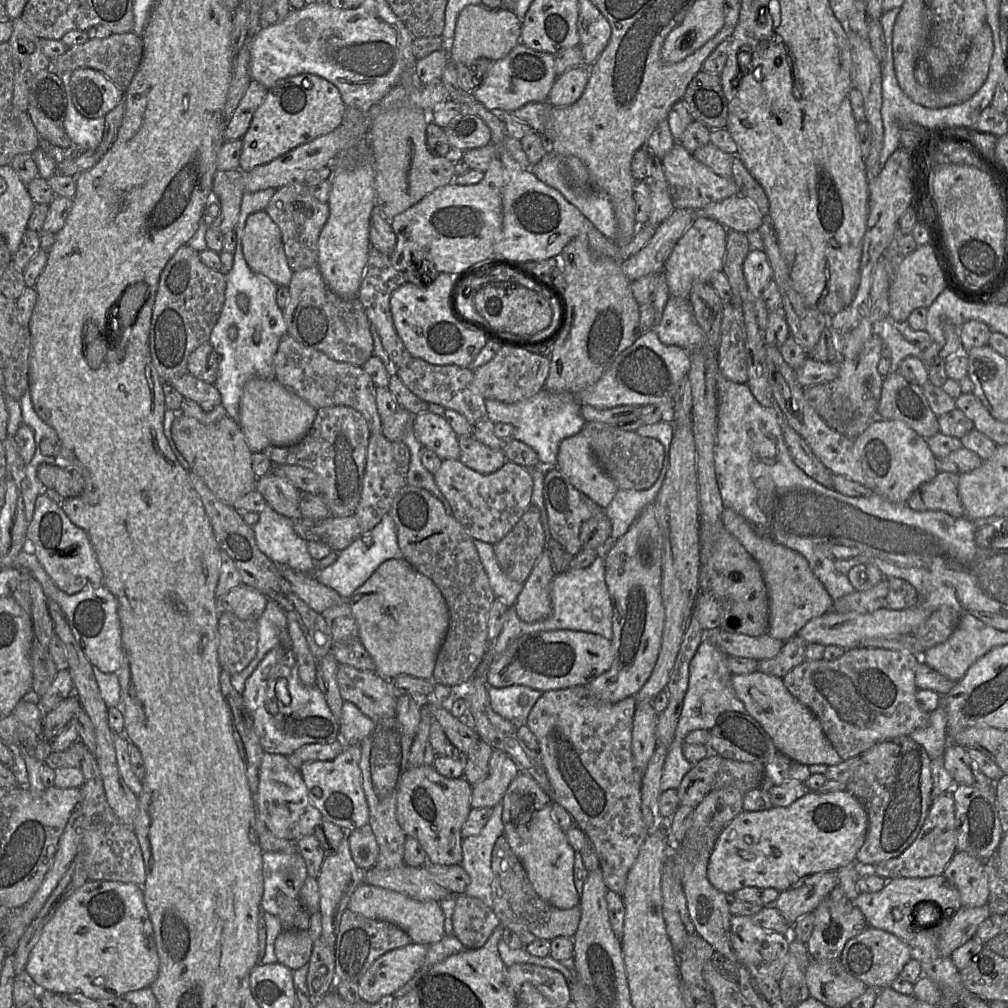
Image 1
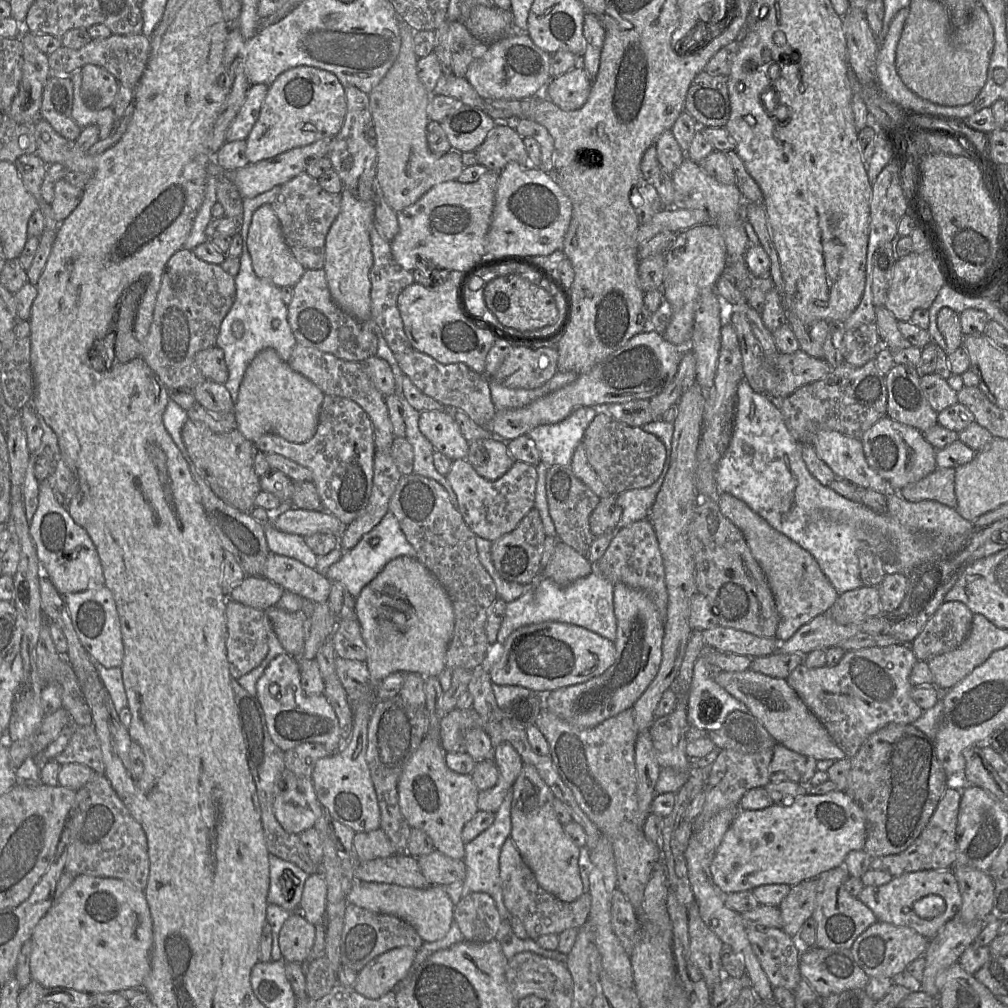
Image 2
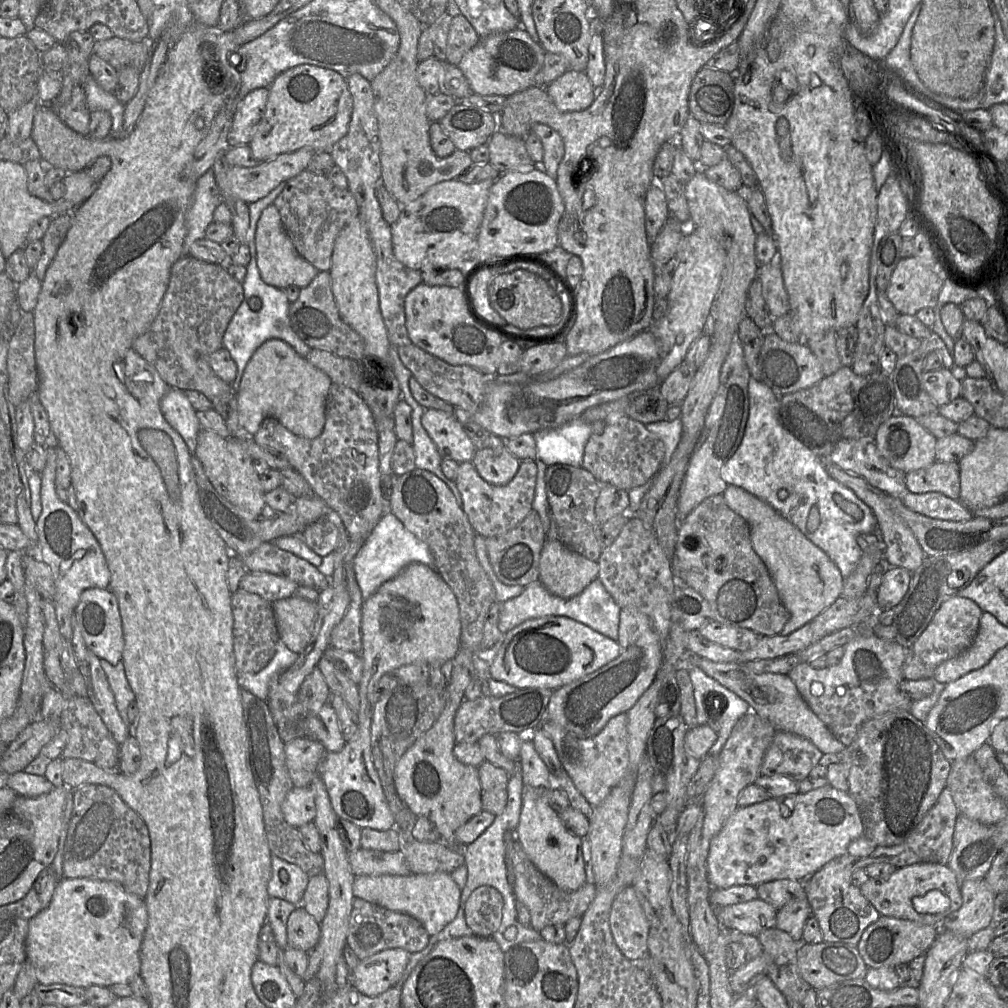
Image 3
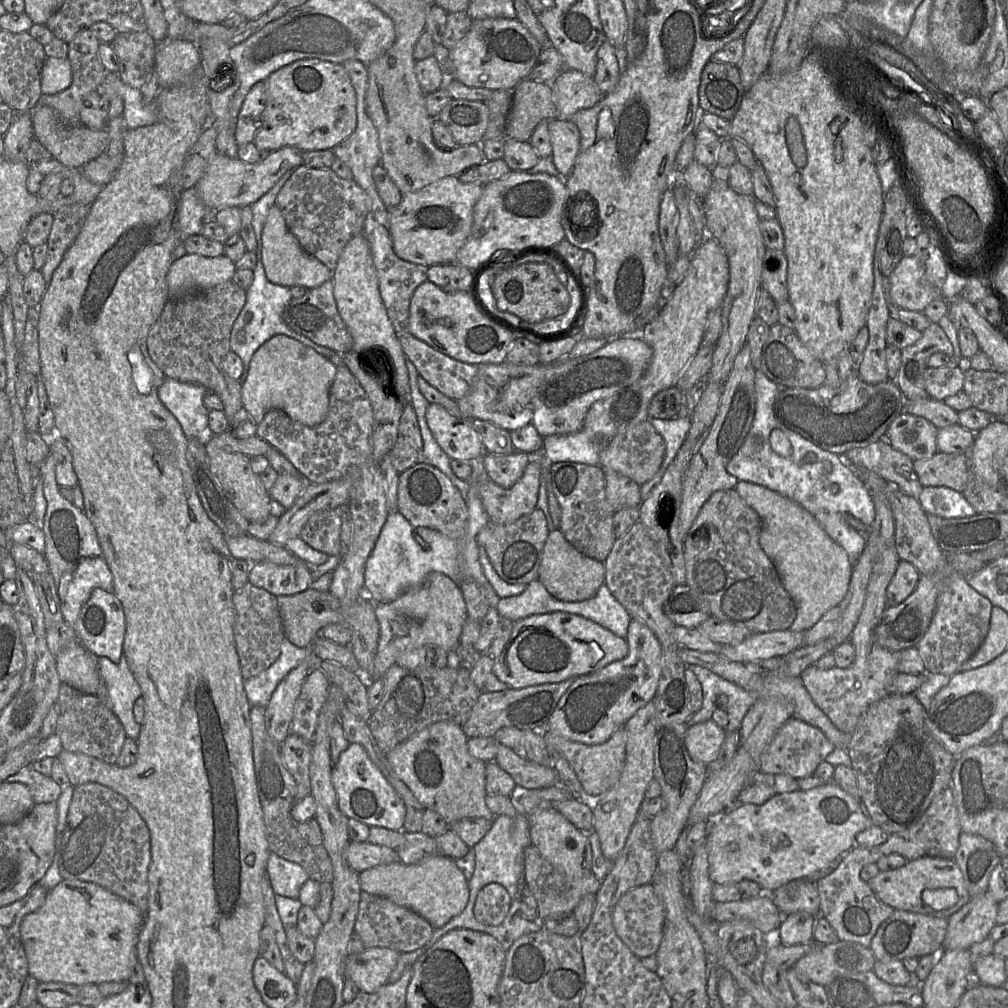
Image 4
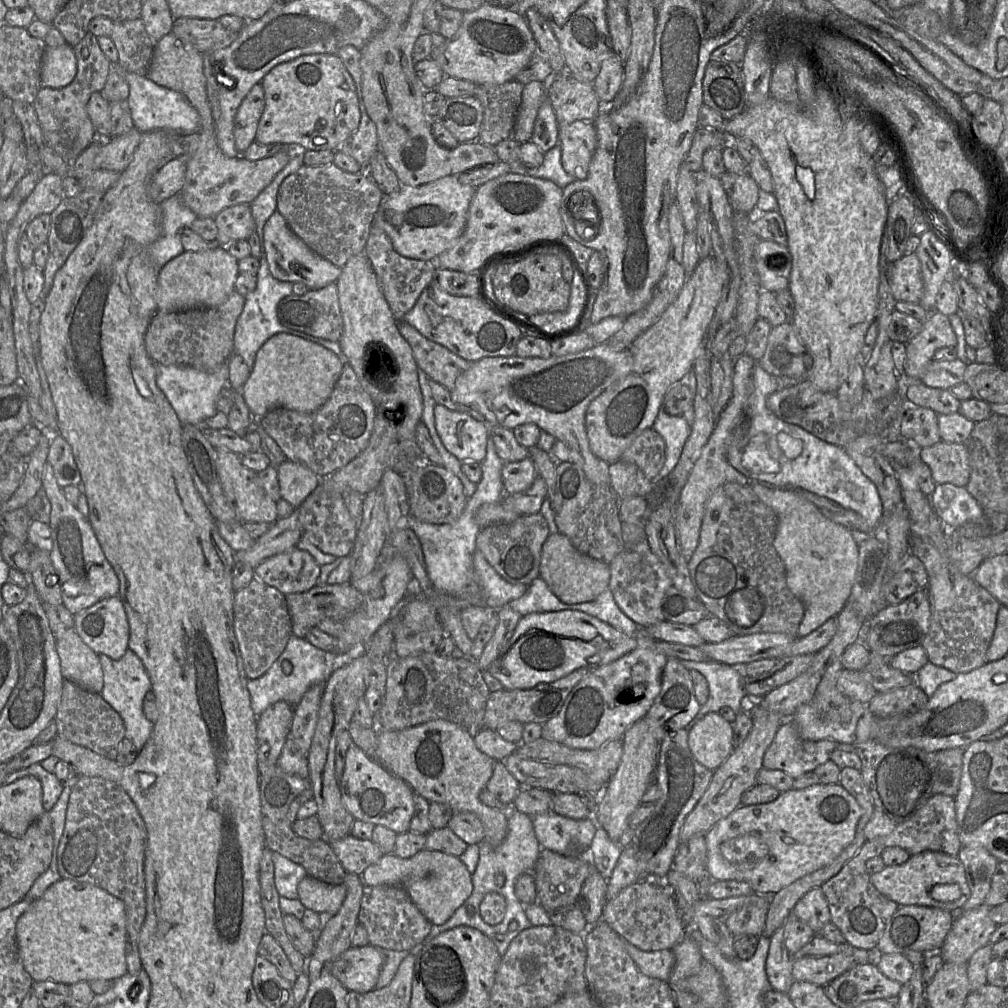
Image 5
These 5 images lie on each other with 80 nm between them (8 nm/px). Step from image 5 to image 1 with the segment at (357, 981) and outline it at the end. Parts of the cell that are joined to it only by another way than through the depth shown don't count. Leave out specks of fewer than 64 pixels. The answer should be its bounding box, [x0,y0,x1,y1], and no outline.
[358,943,428,1003]

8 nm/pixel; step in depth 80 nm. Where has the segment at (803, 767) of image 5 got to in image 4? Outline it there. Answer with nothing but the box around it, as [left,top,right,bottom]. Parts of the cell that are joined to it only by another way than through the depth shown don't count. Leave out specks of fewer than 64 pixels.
[759,717,835,780]

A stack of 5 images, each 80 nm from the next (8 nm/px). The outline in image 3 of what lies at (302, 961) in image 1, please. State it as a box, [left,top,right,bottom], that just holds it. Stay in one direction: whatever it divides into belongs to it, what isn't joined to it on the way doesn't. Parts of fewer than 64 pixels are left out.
[286,906,321,952]

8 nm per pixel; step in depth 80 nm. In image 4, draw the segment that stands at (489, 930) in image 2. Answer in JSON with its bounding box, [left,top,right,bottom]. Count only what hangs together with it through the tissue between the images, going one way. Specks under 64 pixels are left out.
[473,883,510,926]

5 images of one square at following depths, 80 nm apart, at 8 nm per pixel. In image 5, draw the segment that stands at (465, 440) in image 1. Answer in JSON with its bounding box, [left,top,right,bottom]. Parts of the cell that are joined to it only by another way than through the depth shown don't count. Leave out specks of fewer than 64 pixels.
[501,456,538,495]

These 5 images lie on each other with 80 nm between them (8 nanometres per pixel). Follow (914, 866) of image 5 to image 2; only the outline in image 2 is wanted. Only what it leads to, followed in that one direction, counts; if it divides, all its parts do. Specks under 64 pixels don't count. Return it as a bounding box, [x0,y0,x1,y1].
[858,869,962,940]

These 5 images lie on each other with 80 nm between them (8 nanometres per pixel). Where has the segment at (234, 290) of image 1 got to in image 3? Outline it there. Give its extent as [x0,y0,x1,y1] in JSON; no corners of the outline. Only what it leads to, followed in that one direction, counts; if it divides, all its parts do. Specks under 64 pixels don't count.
[222,182,312,394]

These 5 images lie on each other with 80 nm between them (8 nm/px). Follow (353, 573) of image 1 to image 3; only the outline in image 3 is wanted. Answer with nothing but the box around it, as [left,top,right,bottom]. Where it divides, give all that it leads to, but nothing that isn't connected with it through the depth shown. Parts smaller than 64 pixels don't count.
[353,512,433,600]

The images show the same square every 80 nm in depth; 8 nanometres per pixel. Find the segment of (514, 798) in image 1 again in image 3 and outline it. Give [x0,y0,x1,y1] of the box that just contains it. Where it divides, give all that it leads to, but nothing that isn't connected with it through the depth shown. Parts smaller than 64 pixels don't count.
[515,738,587,891]

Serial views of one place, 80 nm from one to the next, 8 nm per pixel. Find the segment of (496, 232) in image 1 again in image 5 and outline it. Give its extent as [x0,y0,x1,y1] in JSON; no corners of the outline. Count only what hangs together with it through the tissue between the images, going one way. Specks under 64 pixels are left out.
[373,176,476,260]

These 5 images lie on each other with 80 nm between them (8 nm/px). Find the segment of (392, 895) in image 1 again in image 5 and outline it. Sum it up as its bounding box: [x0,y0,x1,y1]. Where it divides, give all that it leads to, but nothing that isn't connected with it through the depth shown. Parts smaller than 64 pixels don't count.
[361,850,473,925]

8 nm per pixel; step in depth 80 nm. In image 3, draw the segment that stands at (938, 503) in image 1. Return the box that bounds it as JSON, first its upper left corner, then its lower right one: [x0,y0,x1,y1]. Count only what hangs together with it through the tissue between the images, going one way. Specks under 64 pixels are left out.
[906,461,960,499]

